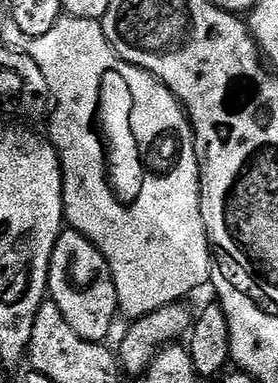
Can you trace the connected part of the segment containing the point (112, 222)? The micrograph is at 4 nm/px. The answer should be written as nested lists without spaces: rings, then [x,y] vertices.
[[[67,16],[61,17],[50,32],[37,38],[27,39],[26,54],[31,61],[42,68],[42,76],[46,76],[46,84],[52,93],[54,105],[50,110],[50,121],[47,123],[47,133],[50,141],[60,155],[60,169],[64,171],[64,220],[71,229],[77,230],[95,244],[108,262],[112,279],[116,285],[116,304],[121,315],[128,320],[135,320],[154,312],[163,306],[187,299],[187,294],[195,292],[199,286],[204,286],[214,274],[214,259],[208,244],[208,233],[202,220],[202,204],[200,203],[200,161],[196,155],[196,137],[188,114],[180,102],[150,72],[122,60],[116,55],[116,50],[109,44],[104,35],[104,27],[94,20],[78,20]]]

